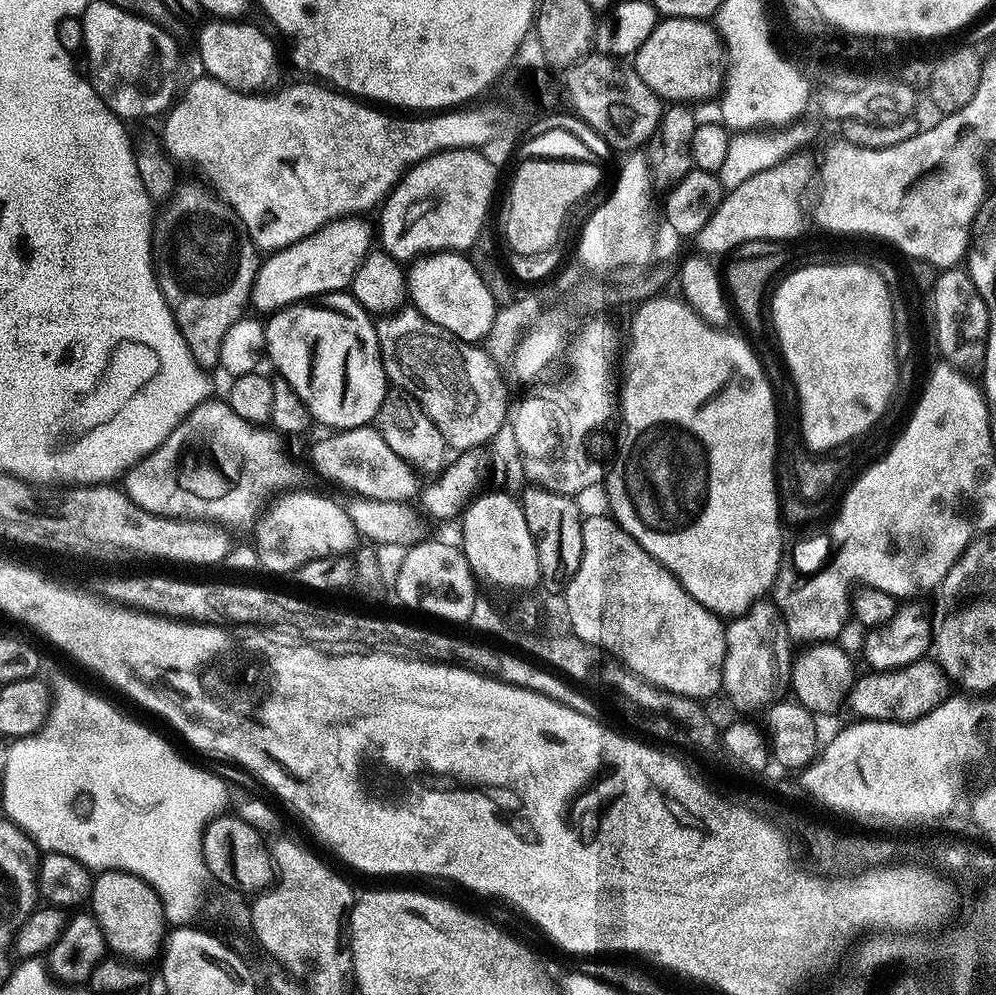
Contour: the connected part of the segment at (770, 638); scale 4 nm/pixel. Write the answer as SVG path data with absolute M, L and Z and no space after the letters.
M761 598L741 616L729 619L724 633L726 658L723 691L728 691L740 704L771 706L783 701L789 695L792 683L794 641L786 630L780 607L771 599Z

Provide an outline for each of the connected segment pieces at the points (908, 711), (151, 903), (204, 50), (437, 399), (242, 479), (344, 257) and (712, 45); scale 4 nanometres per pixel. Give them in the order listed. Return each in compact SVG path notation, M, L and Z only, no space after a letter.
M932 658L915 660L910 666L894 672L868 670L865 673L865 676L857 675L853 679L846 699L847 706L852 707L853 717L861 720L917 720L949 699L950 681Z
M101 872L92 881L91 915L102 926L109 949L117 957L127 958L135 962L147 962L151 956L159 957L166 939L166 921L164 908L160 904L160 895L156 893L142 878L129 872Z
M208 18L196 36L200 64L205 73L238 92L263 89L276 64L276 48L272 40L256 24L243 24L240 18Z
M411 306L381 315L375 325L376 348L389 385L409 392L404 394L442 430L449 449L462 453L468 448L483 448L487 440L494 439L503 428L505 431L510 399L504 376L479 343L467 344Z
M209 398L172 431L170 438L128 469L122 480L123 491L150 514L217 522L222 526L244 524L247 520L248 524L256 520L264 492L271 488L284 490L292 484L292 468L278 454L277 437L271 431L264 431L268 430L238 418L227 402Z
M322 226L313 236L302 238L293 244L285 244L276 252L267 257L268 261L261 263L256 269L256 277L252 283L250 295L251 307L256 307L263 314L271 314L280 311L281 308L289 308L291 304L299 304L309 298L319 298L328 292L343 292L349 287L354 274L364 257L368 254L370 246L348 246L348 230L326 230Z
M683 16L664 18L657 23L656 29L642 42L642 46L634 57L634 67L638 78L650 86L653 94L664 102L693 102L692 100L708 100L721 91L724 82L724 45L720 42L720 34L707 19L686 20Z

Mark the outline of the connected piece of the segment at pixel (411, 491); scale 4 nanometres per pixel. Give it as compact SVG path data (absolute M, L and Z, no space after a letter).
M371 425L339 429L327 433L310 450L310 460L315 472L348 490L353 495L374 498L382 502L408 502L417 495L418 473L411 468Z

